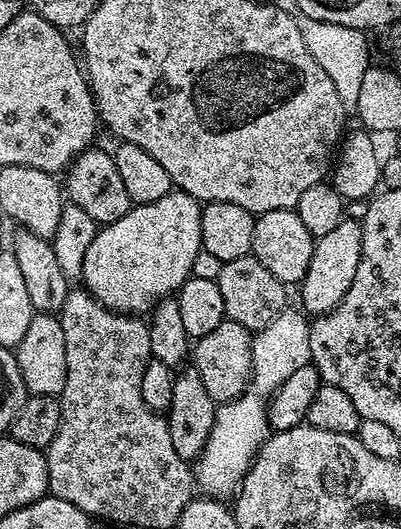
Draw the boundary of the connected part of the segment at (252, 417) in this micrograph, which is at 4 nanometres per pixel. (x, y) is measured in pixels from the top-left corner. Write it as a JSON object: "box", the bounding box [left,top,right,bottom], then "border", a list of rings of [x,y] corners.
{"box":[194,310,310,496],"border":[[[303,310],[281,311],[270,325],[252,336],[252,381],[248,390],[237,399],[217,406],[210,435],[199,459],[194,463],[194,483],[205,496],[231,496],[240,486],[248,466],[260,451],[260,446],[270,434],[268,426],[268,400],[280,388],[282,381],[294,373],[294,369],[309,366],[310,323]]]}

